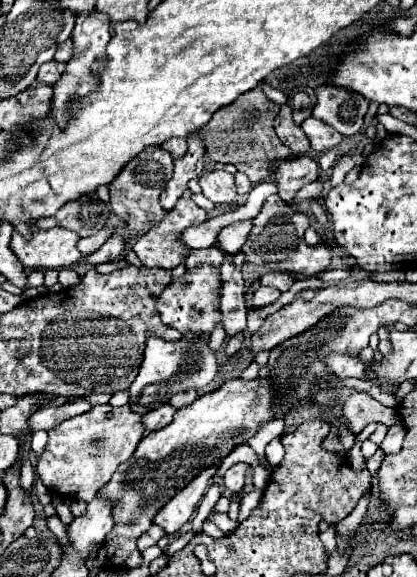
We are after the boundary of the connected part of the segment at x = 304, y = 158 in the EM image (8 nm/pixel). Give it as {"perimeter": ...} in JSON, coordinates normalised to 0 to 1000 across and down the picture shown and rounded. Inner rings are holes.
{"perimeter":[[[698,269],[655,286],[655,314],[669,324],[669,341],[703,355],[712,331],[765,307],[765,286],[746,269]]]}

